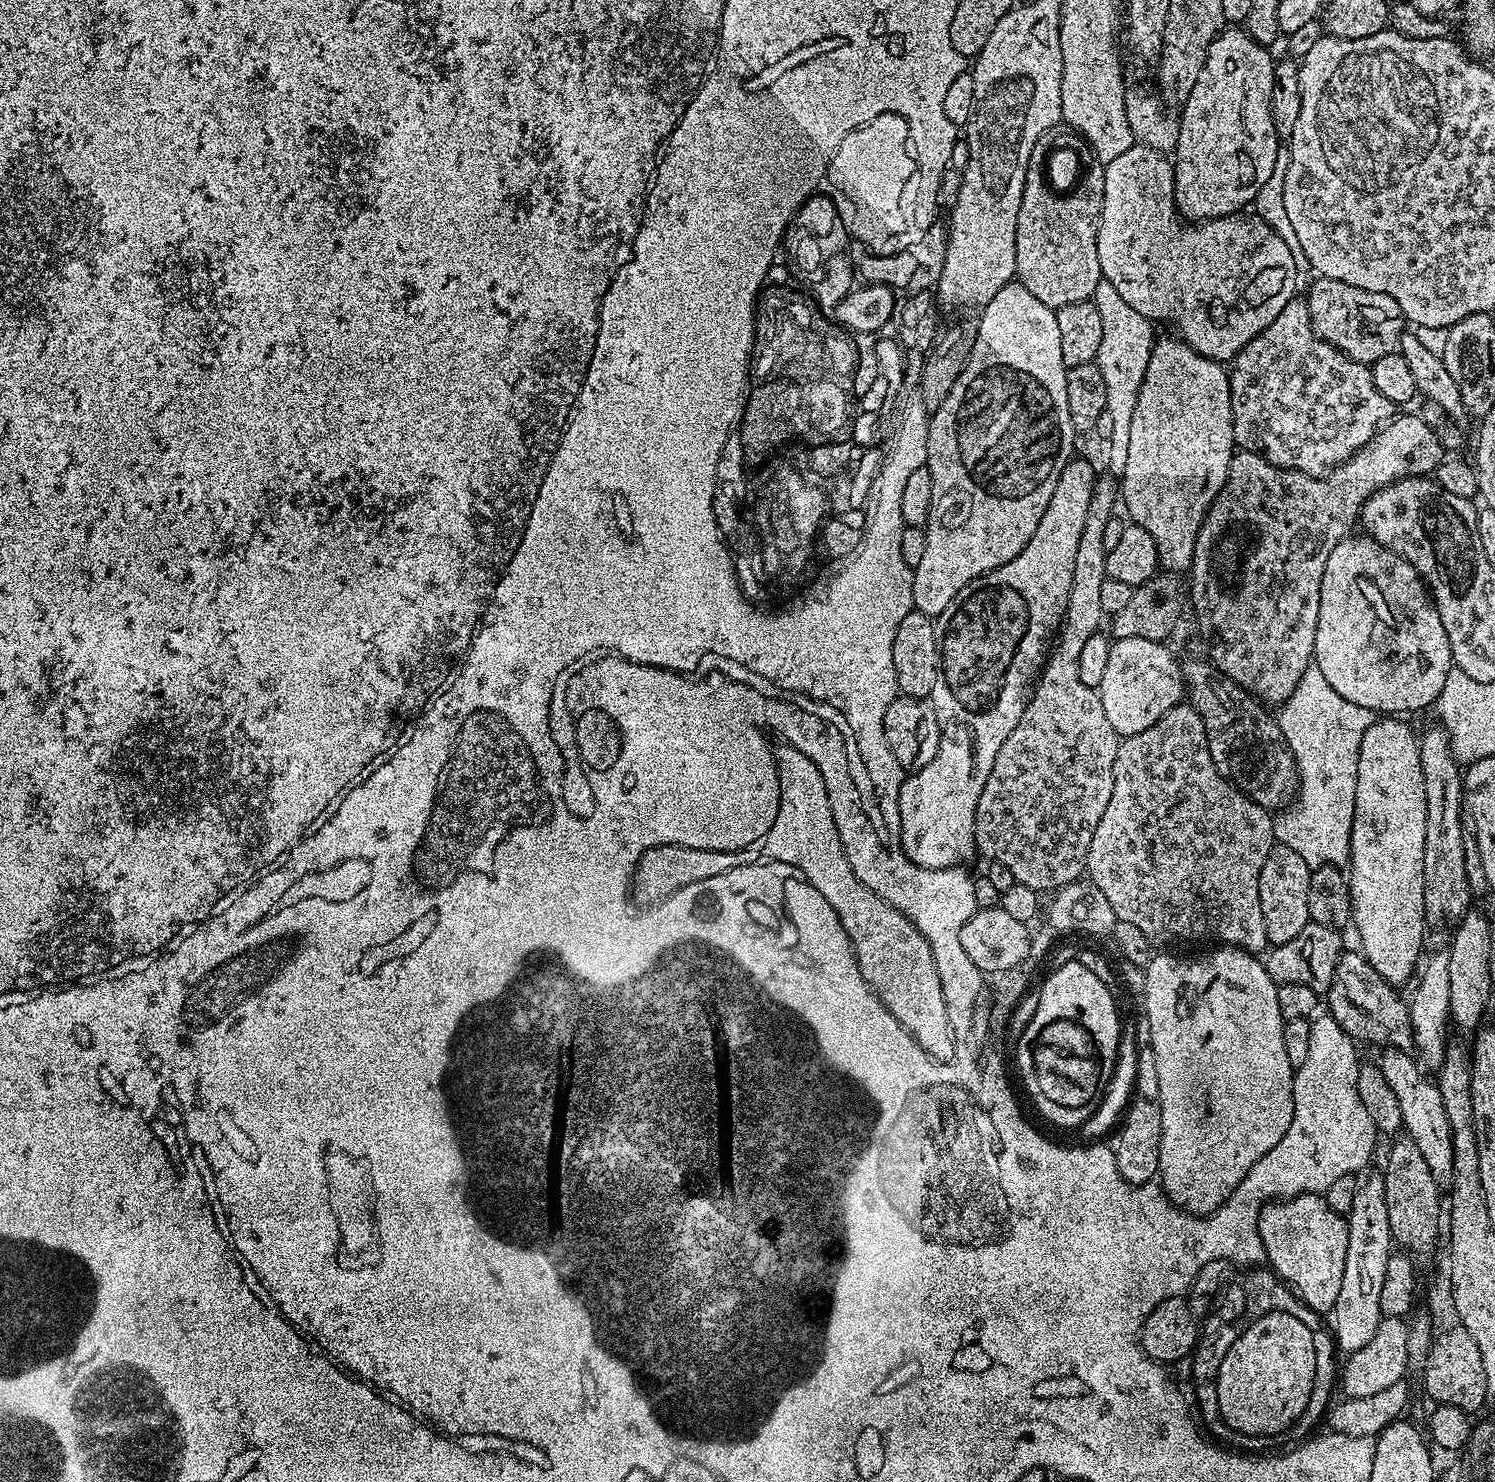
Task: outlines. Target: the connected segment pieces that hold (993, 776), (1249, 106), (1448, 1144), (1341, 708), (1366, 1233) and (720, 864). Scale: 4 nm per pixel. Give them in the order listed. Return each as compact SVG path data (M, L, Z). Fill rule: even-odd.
M1111 474L1097 475L1094 490L1090 494L1090 510L1086 510L1086 522L1082 522L1078 552L1074 554L1074 578L1070 581L1070 598L1066 602L1058 635L1027 697L1022 718L1018 718L1018 726L1010 730L1010 738L1002 742L1002 750L998 750L994 766L990 766L990 778L986 778L986 786L982 786L982 794L978 798L974 830L979 855L984 855L985 861L1006 866L1006 870L1014 874L1017 884L1030 886L1041 894L1051 894L1057 888L1085 875L1090 838L1094 838L1098 821L1110 803L1110 790L1114 790L1114 758L1118 758L1122 738L1106 718L1099 691L1086 686L1079 677L1078 654L1082 654L1086 641L1101 631L1100 623L1106 620L1101 605L1101 591L1102 582L1108 579L1108 551L1106 546L1102 546L1102 534L1106 530L1106 522L1110 522L1117 511L1116 508L1117 477Z
M1228 26L1216 37L1215 42L1213 42L1206 54L1206 62L1202 66L1202 74L1198 74L1198 82L1194 82L1194 90L1190 90L1190 94L1186 98L1186 102L1178 116L1180 133L1174 149L1174 204L1178 209L1179 215L1181 212L1188 219L1185 221L1203 222L1206 220L1217 220L1219 216L1230 216L1247 209L1244 207L1247 204L1249 207L1255 201L1258 190L1262 190L1262 186L1270 178L1270 174L1276 166L1277 156L1282 151L1282 140L1276 134L1274 118L1270 114L1270 90L1274 90L1274 70L1276 65L1274 57L1272 58L1268 52L1271 51L1265 45L1255 40L1255 38L1249 36L1243 27Z
M1387 1046L1379 1049L1378 1063L1390 1090L1398 1097L1398 1106L1402 1106L1403 1131L1418 1146L1419 1153L1426 1160L1430 1174L1437 1182L1448 1182L1452 1178L1452 1131L1450 1118L1446 1118L1446 1106L1442 1106L1442 1094L1435 1083L1424 1077L1415 1055L1403 1052L1401 1048Z
M1313 666L1302 674L1302 680L1298 682L1298 686L1294 686L1294 694L1290 694L1288 701L1279 705L1278 719L1284 741L1288 743L1289 753L1296 760L1298 791L1295 793L1295 796L1297 794L1296 801L1294 801L1294 796L1291 803L1279 813L1281 816L1275 817L1275 839L1279 843L1290 846L1290 850L1294 850L1294 854L1301 856L1302 862L1306 862L1306 866L1310 869L1336 864L1339 856L1340 859L1342 856L1340 820L1350 822L1354 818L1358 754L1362 746L1362 734L1366 734L1366 730L1372 724L1374 714L1362 706L1354 706L1354 702L1346 702L1346 698L1342 698L1342 694L1334 691L1330 682L1326 682L1326 678L1322 678L1322 670Z
M1369 1171L1358 1183L1354 1203L1347 1214L1348 1241L1346 1242L1346 1270L1342 1270L1342 1290L1338 1290L1338 1302L1330 1313L1330 1328L1336 1331L1336 1340L1344 1354L1362 1350L1374 1330L1380 1325L1382 1282L1386 1282L1388 1259L1394 1255L1389 1213L1386 1211L1386 1191L1379 1171Z
M659 844L646 850L636 864L636 871L632 873L630 881L631 899L645 900L643 903L648 906L658 904L670 894L682 890L682 886L690 886L690 882L721 875L728 869L735 869L735 864L750 863L752 854L748 850L704 852L701 848L691 848L681 844Z

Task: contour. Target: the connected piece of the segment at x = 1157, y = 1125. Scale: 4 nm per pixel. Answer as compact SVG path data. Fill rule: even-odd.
M1144 1046L1137 1051L1137 1076L1132 1088L1131 1099L1128 1101L1127 1111L1124 1112L1122 1123L1119 1125L1120 1137L1114 1143L1118 1174L1128 1184L1147 1184L1157 1179L1160 1170L1160 1143L1162 1142L1162 1102L1158 1090L1158 1062L1154 1062L1154 1050L1151 1046Z

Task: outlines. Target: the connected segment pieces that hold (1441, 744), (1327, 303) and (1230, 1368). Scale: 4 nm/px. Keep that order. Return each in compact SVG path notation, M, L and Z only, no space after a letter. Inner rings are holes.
M1443 726L1428 728L1419 733L1422 758L1422 786L1426 786L1426 846L1424 847L1424 918L1432 926L1452 926L1470 910L1474 897L1466 878L1466 854L1462 838L1466 831L1464 811L1464 778L1462 765L1452 752L1452 739Z
M1321 276L1313 279L1312 289L1306 293L1308 309L1316 334L1327 344L1333 344L1339 352L1346 353L1359 364L1372 365L1385 354L1397 351L1400 337L1406 331L1404 311L1381 292L1358 290L1358 286L1346 286L1334 278Z
M1271 1312L1255 1320L1226 1350L1218 1370L1218 1410L1223 1420L1254 1435L1295 1424L1316 1380L1316 1340L1294 1314Z

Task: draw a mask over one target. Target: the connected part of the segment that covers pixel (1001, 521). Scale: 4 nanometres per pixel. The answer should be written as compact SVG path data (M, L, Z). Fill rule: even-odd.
M1013 282L1002 286L994 298L990 298L988 304L983 305L979 313L976 326L976 341L974 350L958 378L954 382L954 390L946 394L946 402L938 406L938 410L931 413L928 422L928 463L930 478L934 478L934 494L930 498L930 514L928 523L924 528L926 534L926 551L918 561L918 566L912 574L912 607L915 611L933 618L942 614L946 606L971 580L985 576L990 570L1010 562L1030 542L1034 530L1038 530L1038 522L1042 522L1042 514L1046 514L1046 506L1050 506L1050 497L1054 495L1054 486L1058 483L1058 477L1062 470L1073 459L1072 443L1078 440L1078 434L1072 428L1070 422L1070 406L1066 406L1066 386L1068 385L1068 369L1062 362L1062 338L1058 331L1058 318L1053 308L1038 302L1030 290L1019 282Z

